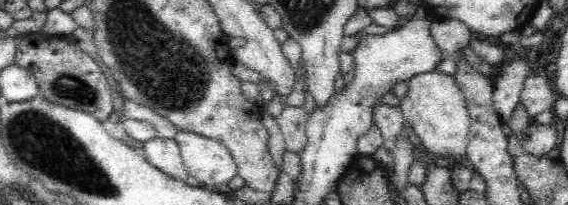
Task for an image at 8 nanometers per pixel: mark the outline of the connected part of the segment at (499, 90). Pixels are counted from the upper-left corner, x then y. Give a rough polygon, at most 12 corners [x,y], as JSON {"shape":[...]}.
{"shape":[[518,57],[494,82],[492,108],[510,123],[531,71]]}

